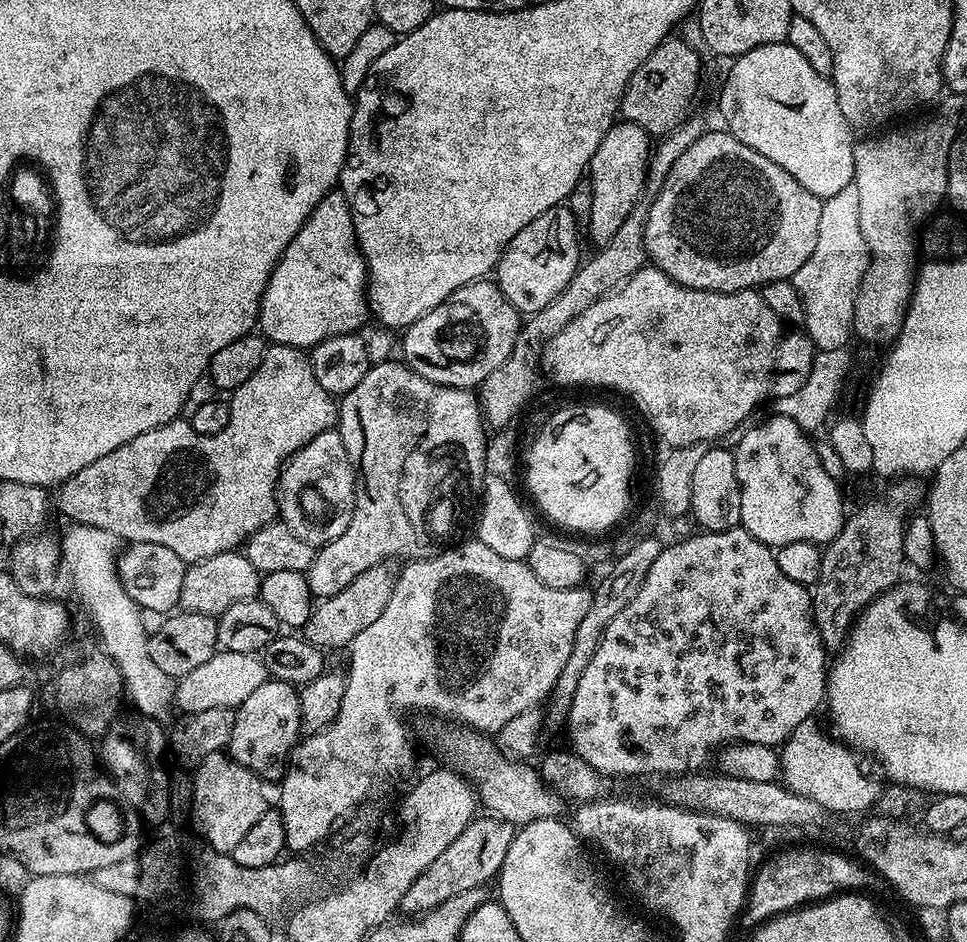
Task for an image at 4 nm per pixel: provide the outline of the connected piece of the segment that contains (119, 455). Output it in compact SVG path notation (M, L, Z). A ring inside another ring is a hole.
M272 344L265 347L262 366L258 366L258 370L254 370L254 374L246 378L246 382L242 382L242 386L238 386L236 391L231 393L228 409L230 422L226 422L226 430L222 430L222 434L217 436L198 434L198 430L194 430L188 422L173 422L166 426L158 426L154 430L146 430L146 434L138 434L138 438L130 438L126 446L118 446L118 450L110 450L106 458L98 458L98 462L90 462L90 466L78 470L78 474L74 474L65 484L59 485L61 510L69 516L72 524L98 526L98 530L106 530L114 534L121 542L128 544L154 542L154 546L166 546L166 550L174 550L174 554L178 554L178 558L182 558L185 565L196 564L199 560L206 558L214 558L214 554L239 549L258 529L277 519L278 505L275 491L278 487L281 468L299 448L306 446L306 442L310 442L318 434L333 431L337 427L338 404L330 393L322 390L318 378L314 378L311 359L301 349L292 348L289 344Z

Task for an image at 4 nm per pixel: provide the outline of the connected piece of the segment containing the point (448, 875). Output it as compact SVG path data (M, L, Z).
M491 814L477 815L466 826L466 830L462 830L462 834L458 834L458 838L454 838L454 842L450 842L450 846L446 846L446 850L442 850L442 854L438 854L438 858L434 858L434 862L430 862L422 874L418 874L418 878L414 878L414 886L406 890L406 898L402 898L399 911L404 914L423 914L446 902L446 898L462 894L462 890L485 887L489 883L487 880L499 873L510 850L513 835L513 825L505 820Z

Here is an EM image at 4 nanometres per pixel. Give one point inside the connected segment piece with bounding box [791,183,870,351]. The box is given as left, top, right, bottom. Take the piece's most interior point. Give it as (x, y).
(828, 283)

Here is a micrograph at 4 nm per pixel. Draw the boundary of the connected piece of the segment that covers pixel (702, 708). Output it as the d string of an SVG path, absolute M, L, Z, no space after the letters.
M742 526L731 528L725 532L701 531L697 535L680 538L672 543L676 544L670 545L669 548L668 545L661 547L658 558L654 560L654 566L650 566L650 570L646 574L642 586L638 586L638 594L634 594L634 598L630 598L630 606L624 607L622 614L618 614L618 618L614 618L614 622L610 622L610 626L606 626L606 630L594 650L594 658L590 658L590 666L586 666L586 670L582 670L582 678L578 682L578 688L574 693L573 704L570 706L566 730L568 730L569 738L572 739L572 744L570 744L571 751L579 754L586 762L590 762L590 766L594 766L594 770L598 770L601 776L605 778L611 778L611 776L652 776L655 772L661 772L659 775L664 778L673 774L696 774L703 769L700 767L707 762L708 755L711 754L712 756L721 746L734 743L760 743L779 746L784 743L784 740L799 724L813 719L817 715L816 707L819 704L821 707L826 700L830 664L827 659L824 661L826 649L820 640L820 632L816 629L812 616L813 593L803 584L790 582L790 578L786 578L786 574L782 574L782 570L778 570L775 551L769 548L768 545L758 542Z

